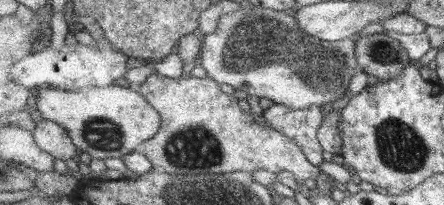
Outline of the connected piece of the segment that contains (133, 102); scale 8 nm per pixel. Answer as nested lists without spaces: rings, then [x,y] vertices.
[[[111,85],[83,89],[77,92],[41,88],[36,90],[34,107],[41,113],[43,119],[54,121],[67,129],[69,135],[73,138],[74,144],[94,159],[122,158],[133,153],[133,151],[141,150],[146,141],[152,140],[157,135],[162,125],[162,117],[159,117],[159,113],[134,87]]]

